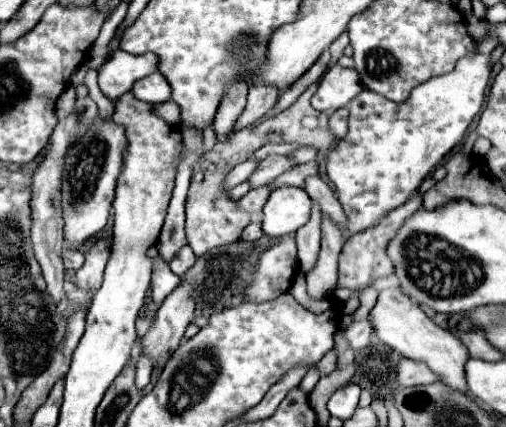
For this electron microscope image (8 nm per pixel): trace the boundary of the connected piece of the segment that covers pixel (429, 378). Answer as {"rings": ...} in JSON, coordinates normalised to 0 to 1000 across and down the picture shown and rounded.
{"rings":[[[792,838],[785,852],[785,895],[792,909],[824,904],[824,899],[856,899],[868,890],[872,885],[860,871],[852,871],[848,857],[836,848]]]}

